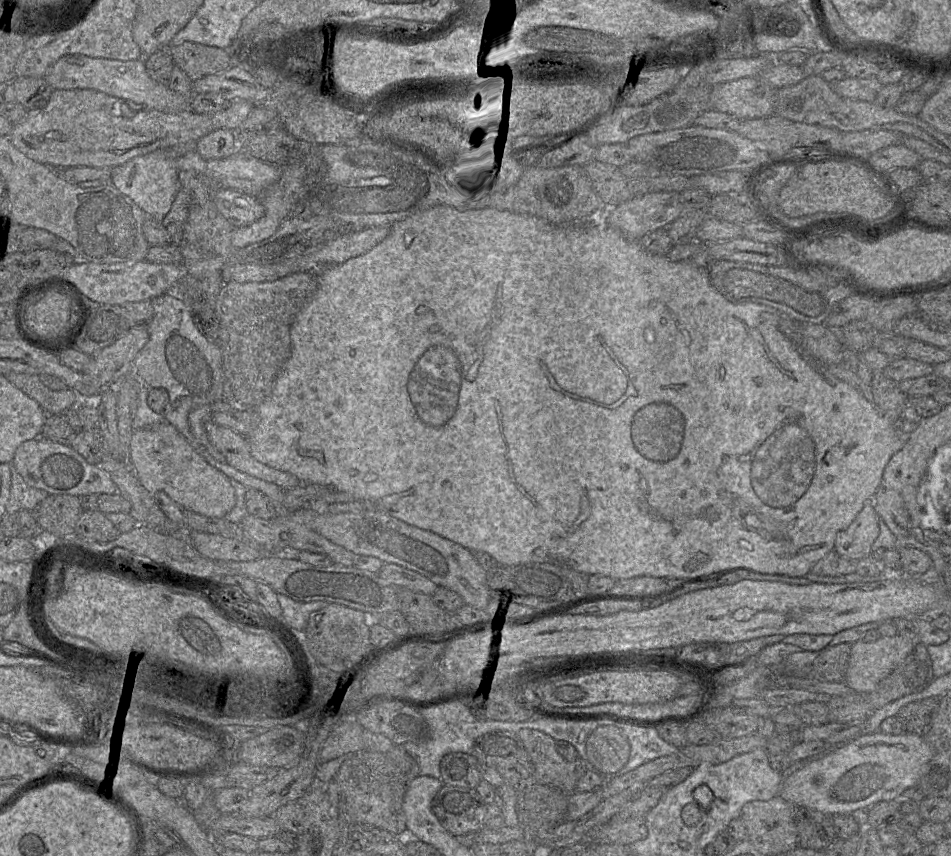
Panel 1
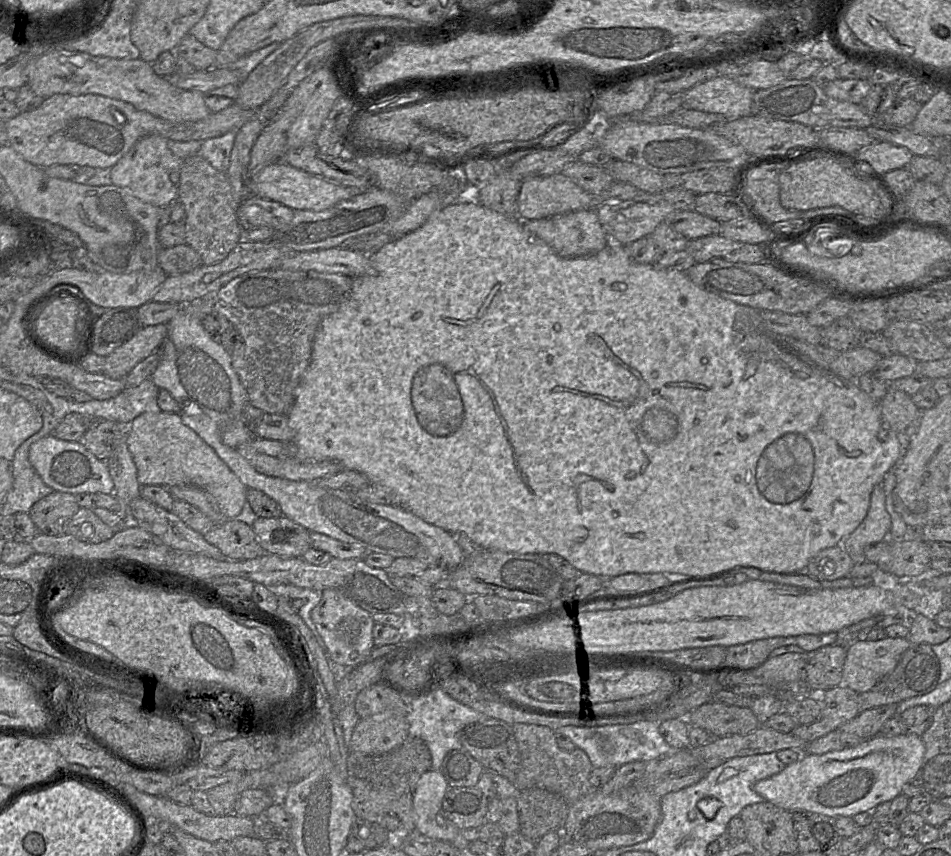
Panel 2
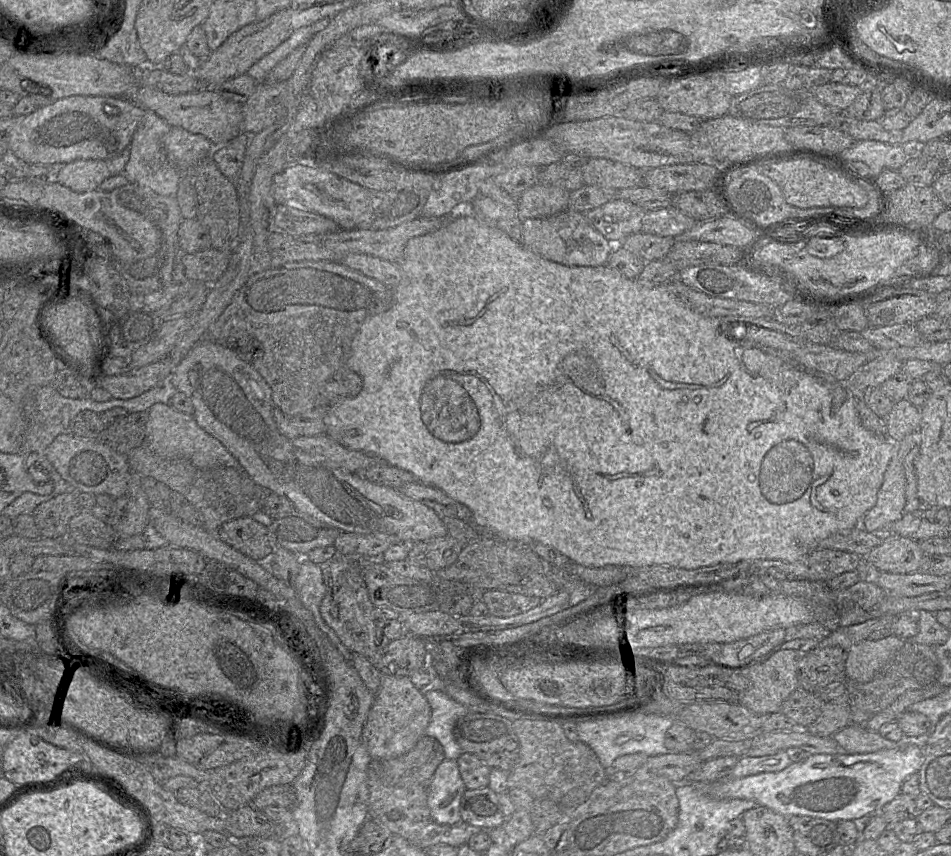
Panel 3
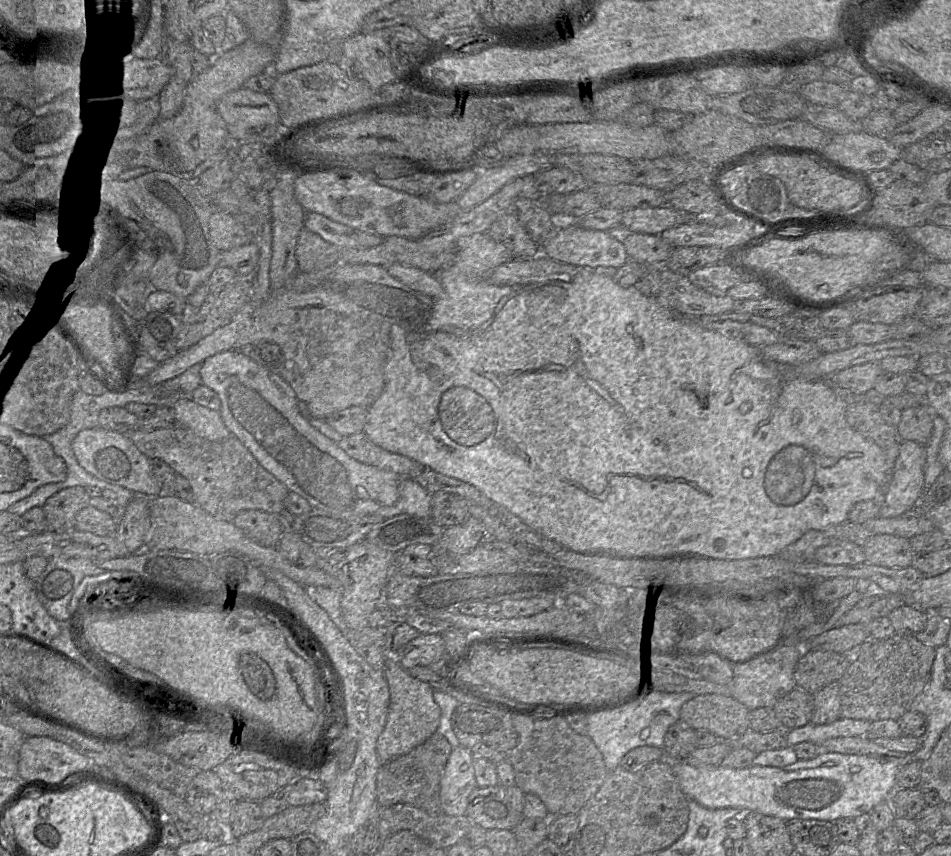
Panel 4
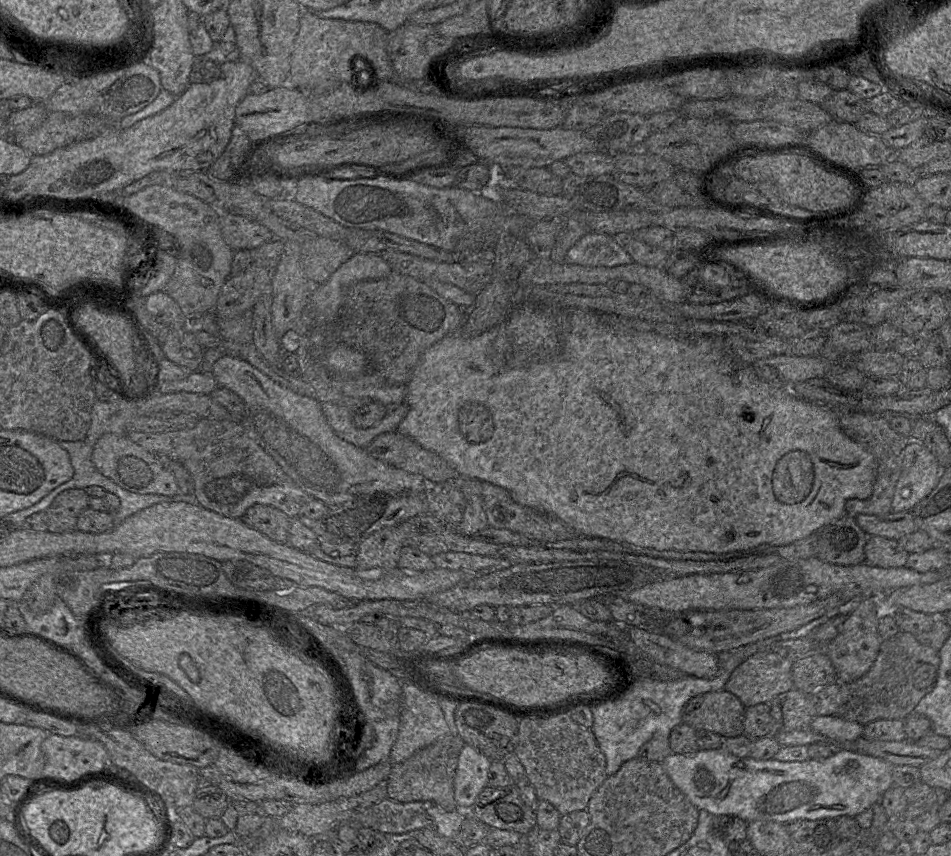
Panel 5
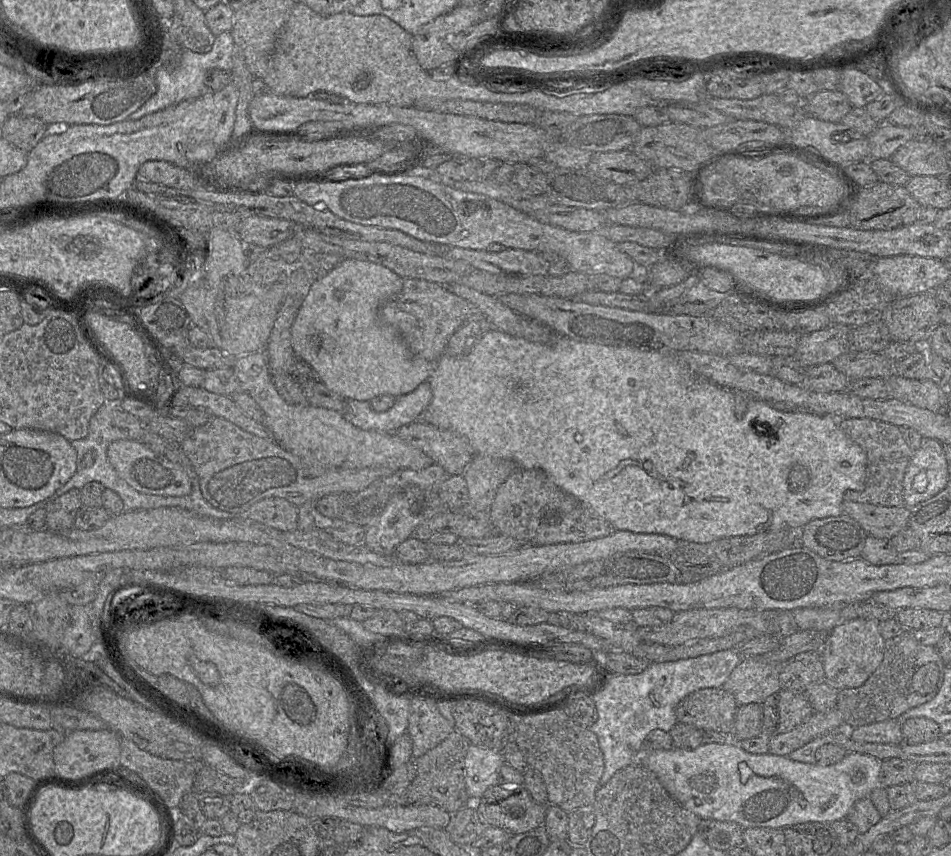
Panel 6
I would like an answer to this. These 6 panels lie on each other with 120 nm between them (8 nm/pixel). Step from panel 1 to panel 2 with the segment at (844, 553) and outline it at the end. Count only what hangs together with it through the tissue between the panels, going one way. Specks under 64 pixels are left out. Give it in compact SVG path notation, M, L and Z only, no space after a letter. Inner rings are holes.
M882 484L874 487L867 515L856 529L844 539L842 547L854 563L866 561L864 549L870 544L886 540L891 530L891 518L886 509Z

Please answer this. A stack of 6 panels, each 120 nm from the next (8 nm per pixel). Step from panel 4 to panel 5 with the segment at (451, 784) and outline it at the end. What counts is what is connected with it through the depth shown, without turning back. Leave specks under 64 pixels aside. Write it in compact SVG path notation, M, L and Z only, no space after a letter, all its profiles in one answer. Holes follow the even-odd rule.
M465 744L454 777L456 810L469 811L480 792L488 786L491 760L476 748Z

